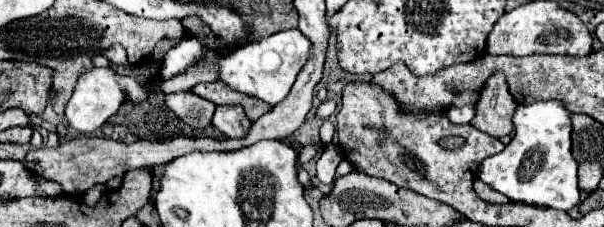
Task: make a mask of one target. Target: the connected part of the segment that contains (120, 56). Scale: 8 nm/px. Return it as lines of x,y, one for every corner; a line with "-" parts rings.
112,45
112,47
106,49
102,55
104,55
108,61
112,61
114,65
122,65
122,67
130,65
130,63
128,63
128,55
126,55
126,51
124,51
122,45

